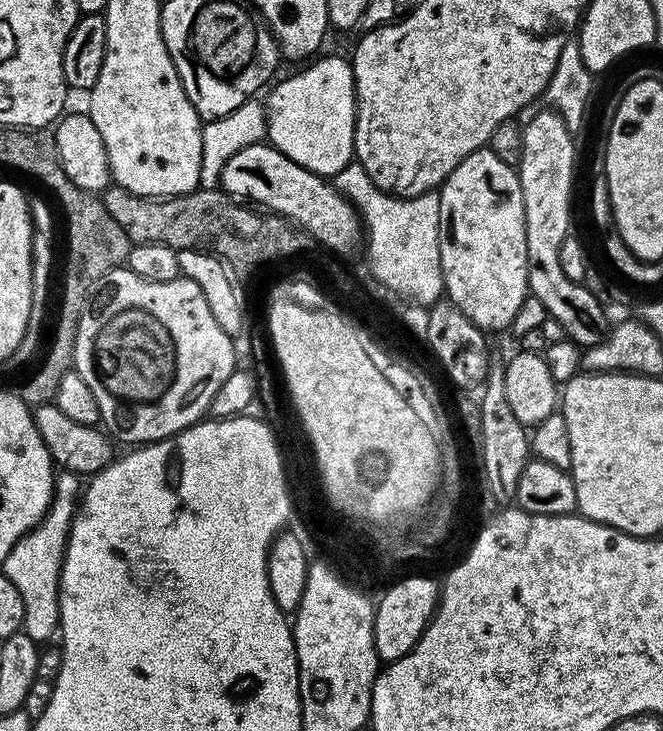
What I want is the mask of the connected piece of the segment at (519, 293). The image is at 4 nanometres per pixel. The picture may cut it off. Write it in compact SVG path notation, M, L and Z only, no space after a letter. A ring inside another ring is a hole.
M485 146L444 179L438 195L438 242L447 299L485 334L505 331L530 294L519 171Z

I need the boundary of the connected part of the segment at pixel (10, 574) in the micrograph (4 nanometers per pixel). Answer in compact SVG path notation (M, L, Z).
M61 471L55 477L52 504L42 522L38 527L31 528L2 561L2 573L22 596L25 607L22 630L37 642L55 637L60 626L60 567L64 564L64 550L68 547L68 535L76 519L81 496L81 477L74 472Z

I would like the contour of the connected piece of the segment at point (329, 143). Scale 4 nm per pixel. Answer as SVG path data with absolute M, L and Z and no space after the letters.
M323 56L304 66L309 68L286 77L281 84L271 85L272 93L266 99L266 136L272 147L286 154L286 158L298 166L310 170L315 176L335 178L354 160L352 139L356 133L356 83L352 77L352 65L345 57L343 60L340 56Z

